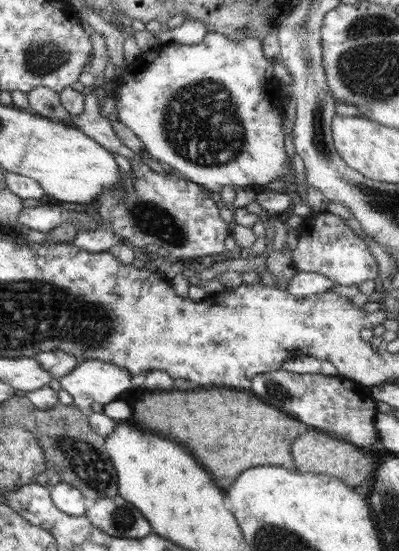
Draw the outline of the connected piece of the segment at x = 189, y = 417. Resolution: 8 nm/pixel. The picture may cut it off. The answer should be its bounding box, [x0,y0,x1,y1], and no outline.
[132,387,308,488]

